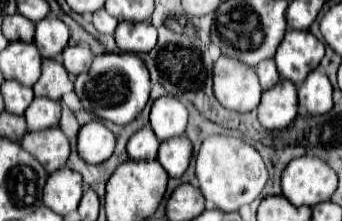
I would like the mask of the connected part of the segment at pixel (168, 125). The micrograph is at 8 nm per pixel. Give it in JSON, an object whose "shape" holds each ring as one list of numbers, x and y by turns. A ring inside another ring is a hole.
{"shape":[[160,96,152,104,150,124,158,140,168,140,174,136,182,136,186,130,188,110,174,96]]}

